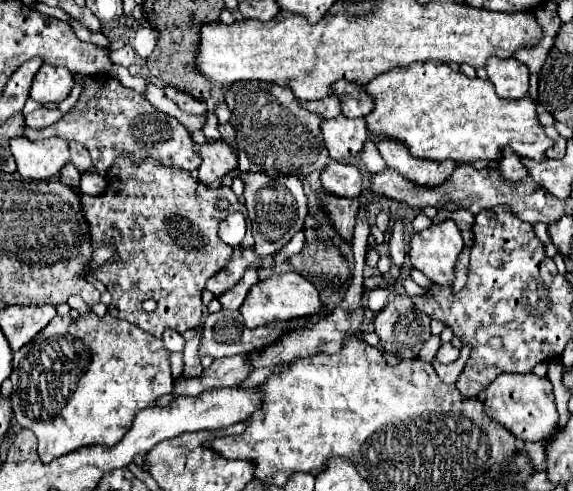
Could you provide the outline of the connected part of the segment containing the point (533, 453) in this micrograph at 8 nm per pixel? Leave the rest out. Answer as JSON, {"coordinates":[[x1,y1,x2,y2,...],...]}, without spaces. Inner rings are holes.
{"coordinates":[[544,441,540,443,524,443,522,447,524,455,528,455,530,463,532,463,532,469,540,469,544,465]]}

